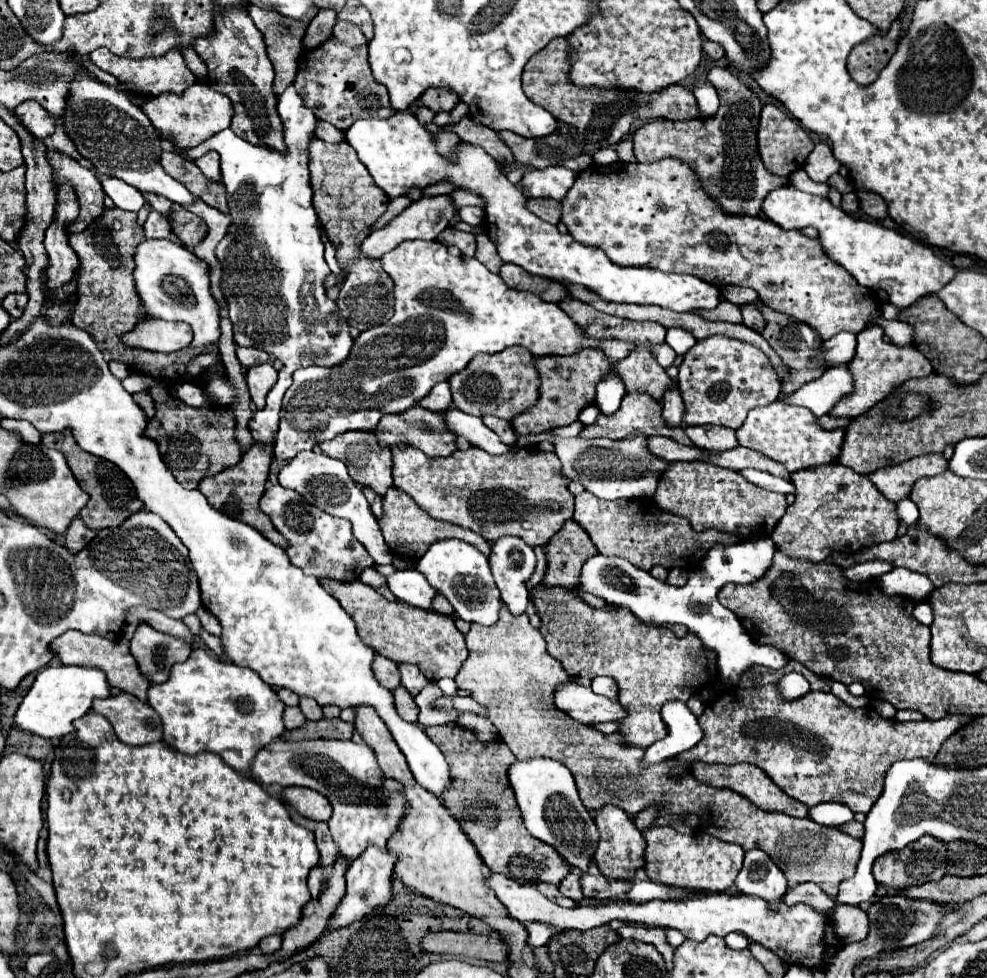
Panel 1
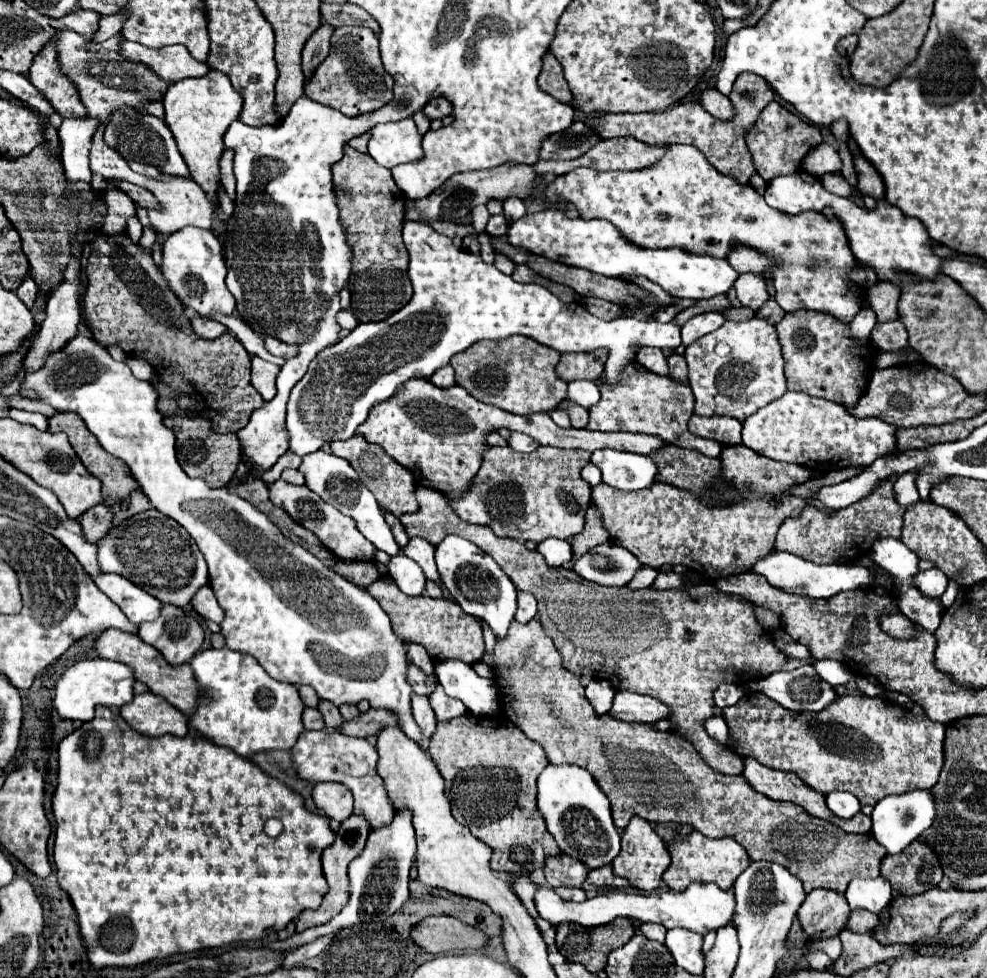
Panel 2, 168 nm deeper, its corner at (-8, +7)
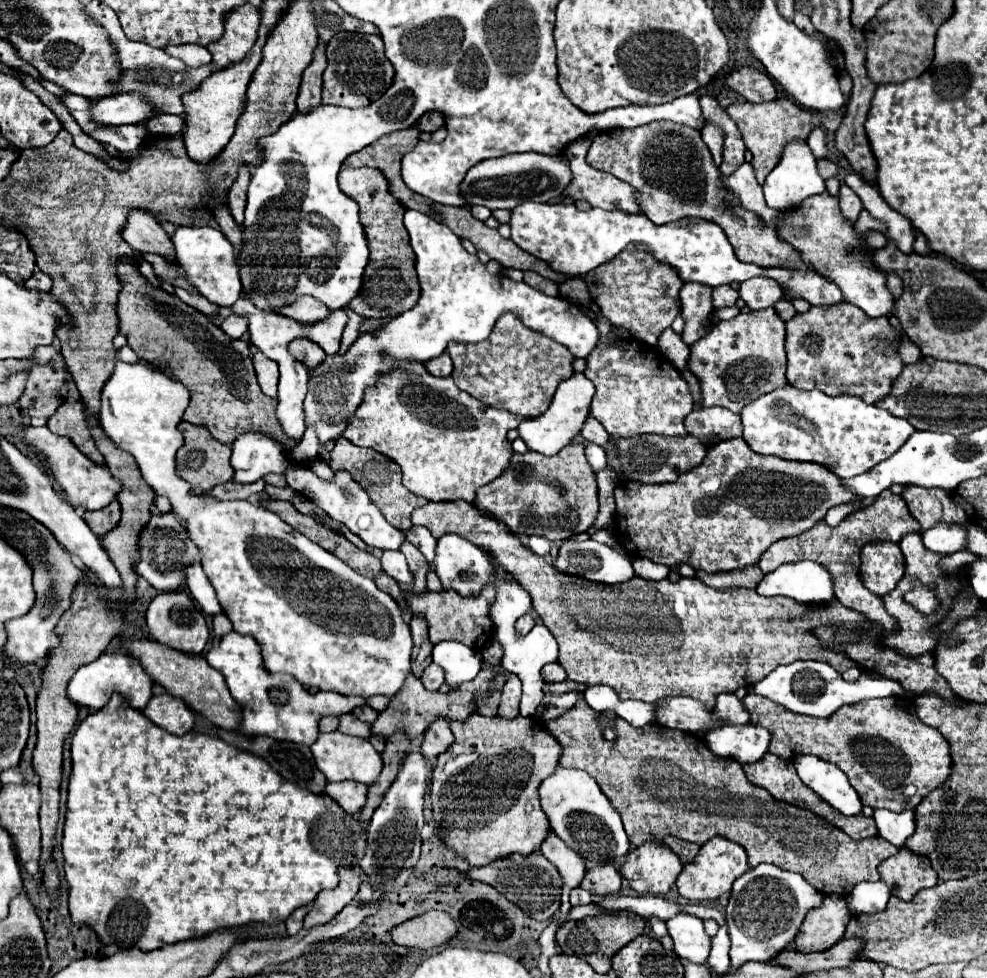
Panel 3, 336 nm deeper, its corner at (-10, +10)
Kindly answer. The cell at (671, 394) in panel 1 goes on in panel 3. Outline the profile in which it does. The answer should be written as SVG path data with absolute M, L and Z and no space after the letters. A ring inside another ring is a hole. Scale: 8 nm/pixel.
M672 328L664 330L660 334L660 338L658 338L658 348L678 370L686 368L686 362L688 362L688 356L690 356L690 348L684 346L684 342L682 342L678 332L674 332Z

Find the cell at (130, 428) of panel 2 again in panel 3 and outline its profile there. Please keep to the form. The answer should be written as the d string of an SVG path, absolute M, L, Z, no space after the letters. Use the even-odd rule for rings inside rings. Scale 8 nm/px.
M116 362L114 374L102 390L100 424L104 432L116 442L118 448L130 452L144 480L172 502L174 514L186 522L192 542L202 554L202 568L212 582L222 612L234 624L238 634L254 636L262 646L262 658L270 672L292 674L302 686L316 686L320 690L338 692L344 696L370 698L374 694L394 696L410 674L412 636L410 626L402 620L400 606L390 594L378 590L374 580L360 576L346 562L296 532L278 514L250 500L208 500L190 494L188 482L176 474L176 452L184 444L178 430L182 414L188 408L190 392L182 382L170 378L166 372L148 364Z

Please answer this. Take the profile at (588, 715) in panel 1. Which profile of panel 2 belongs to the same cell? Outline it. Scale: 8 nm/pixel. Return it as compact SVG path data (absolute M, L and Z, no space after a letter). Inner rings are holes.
M616 691L610 715L614 719L622 719L622 721L654 723L658 719L668 717L668 707L652 697L646 697L646 695Z

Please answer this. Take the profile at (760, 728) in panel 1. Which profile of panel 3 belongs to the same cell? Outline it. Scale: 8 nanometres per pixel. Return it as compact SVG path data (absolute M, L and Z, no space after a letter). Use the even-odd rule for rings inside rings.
M752 692L744 698L744 704L752 716L752 724L766 726L772 732L772 754L780 758L812 754L836 764L848 776L862 804L874 810L914 810L932 790L950 778L950 744L938 730L920 722L910 698L888 696L854 702L828 718L800 716Z

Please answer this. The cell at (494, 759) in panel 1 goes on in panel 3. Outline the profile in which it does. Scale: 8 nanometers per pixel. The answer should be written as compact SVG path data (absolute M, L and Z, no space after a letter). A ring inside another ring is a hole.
M472 714L466 722L450 722L450 728L456 740L448 752L438 756L430 790L430 808L436 824L444 830L444 844L460 850L460 854L468 858L470 866L484 866L514 852L534 852L550 830L548 818L540 808L538 786L556 770L560 760L560 742L556 742L548 730L538 726L534 718L524 716L506 720L500 716L486 718L482 714Z

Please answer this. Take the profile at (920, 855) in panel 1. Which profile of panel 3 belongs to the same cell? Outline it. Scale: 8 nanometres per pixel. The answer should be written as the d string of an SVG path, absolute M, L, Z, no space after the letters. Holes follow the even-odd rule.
M902 848L896 856L890 856L878 866L880 880L900 900L912 900L918 890L938 884L938 876L926 856L916 856L908 848Z

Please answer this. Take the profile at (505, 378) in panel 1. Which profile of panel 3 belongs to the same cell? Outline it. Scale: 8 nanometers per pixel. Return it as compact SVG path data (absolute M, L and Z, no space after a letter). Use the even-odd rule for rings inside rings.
M502 314L484 342L450 342L448 354L454 362L452 378L456 386L492 408L504 408L516 416L532 418L548 410L558 384L574 374L574 356L566 346L530 330L516 314Z

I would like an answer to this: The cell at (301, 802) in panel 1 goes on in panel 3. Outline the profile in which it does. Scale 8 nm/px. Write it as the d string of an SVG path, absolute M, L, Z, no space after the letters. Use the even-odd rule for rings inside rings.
M344 780L344 782L330 782L324 788L324 794L334 798L348 814L356 814L364 808L368 788L364 784L358 784L354 780Z

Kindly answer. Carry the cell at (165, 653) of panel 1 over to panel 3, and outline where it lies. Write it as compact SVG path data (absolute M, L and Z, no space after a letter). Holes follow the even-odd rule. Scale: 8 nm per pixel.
M186 592L158 594L148 606L146 622L148 622L150 634L154 640L158 640L158 642L162 642L174 650L186 652L186 654L200 654L208 642L210 632L208 632L204 614L202 614L200 606L192 600L192 596Z

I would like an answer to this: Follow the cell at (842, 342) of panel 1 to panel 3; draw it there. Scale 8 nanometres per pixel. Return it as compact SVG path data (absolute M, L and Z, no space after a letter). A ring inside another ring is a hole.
M828 192L816 194L812 198L806 198L806 202L800 202L798 208L786 210L788 212L788 222L780 226L778 238L792 244L794 250L800 250L800 256L804 262L812 264L812 268L834 282L848 304L856 304L862 308L868 316L878 318L886 316L894 308L894 298L890 290L886 288L886 278L874 262L872 262L872 250L866 244L868 234L856 234L854 224L846 222L846 218L840 212L838 198L830 196Z

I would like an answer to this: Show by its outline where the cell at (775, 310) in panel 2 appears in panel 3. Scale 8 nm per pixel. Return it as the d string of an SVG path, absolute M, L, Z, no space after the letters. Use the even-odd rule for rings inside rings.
M786 298L778 300L778 302L774 304L774 308L776 308L776 312L778 312L778 316L780 316L782 320L790 320L792 316L796 316L796 308L794 308L792 302L788 302Z

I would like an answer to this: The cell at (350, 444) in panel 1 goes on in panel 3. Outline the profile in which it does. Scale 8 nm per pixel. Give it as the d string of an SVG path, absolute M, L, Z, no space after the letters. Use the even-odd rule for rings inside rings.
M342 436L336 440L336 446L330 452L330 468L334 472L336 470L348 470L352 474L352 478L368 492L368 496L378 506L382 516L398 530L410 530L412 528L410 516L412 516L414 508L424 506L428 502L426 498L420 498L416 494L412 494L408 488L404 488L400 466L394 460L386 458L384 454L380 454L372 448L358 448Z

